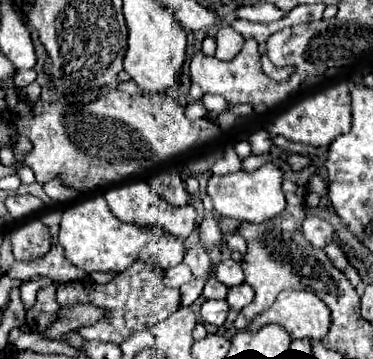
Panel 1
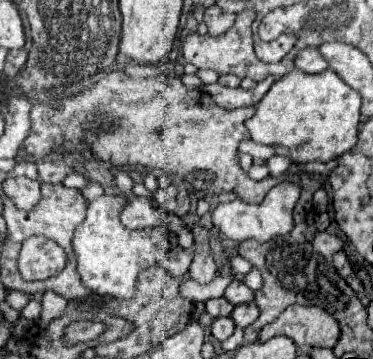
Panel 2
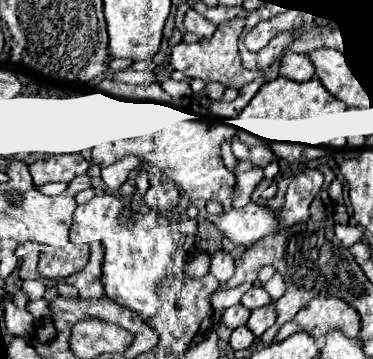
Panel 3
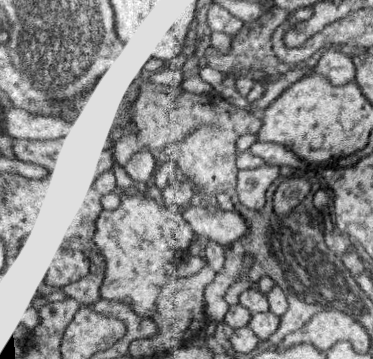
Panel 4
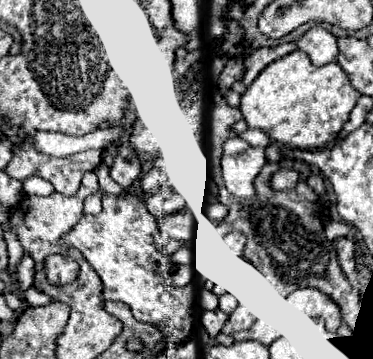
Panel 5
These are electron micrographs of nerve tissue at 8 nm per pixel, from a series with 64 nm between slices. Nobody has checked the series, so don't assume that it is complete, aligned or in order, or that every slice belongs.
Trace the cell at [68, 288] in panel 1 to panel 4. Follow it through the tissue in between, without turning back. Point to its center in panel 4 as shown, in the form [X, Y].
[181, 309]

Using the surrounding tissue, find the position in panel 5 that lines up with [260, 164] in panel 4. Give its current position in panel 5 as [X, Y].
[243, 153]

